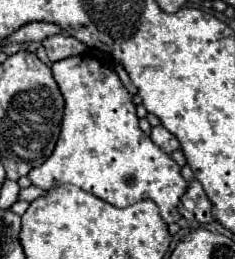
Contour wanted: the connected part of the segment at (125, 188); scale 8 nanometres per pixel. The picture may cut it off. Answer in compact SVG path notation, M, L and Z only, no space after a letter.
M87 54L65 58L61 62L55 62L51 68L53 68L53 78L59 84L59 90L65 98L65 112L61 122L61 134L53 154L39 168L33 168L29 172L33 186L39 186L43 190L53 190L59 184L73 184L117 208L125 208L139 200L153 200L159 206L165 224L179 222L181 212L177 206L181 196L187 192L189 182L181 176L181 166L139 128L133 96L121 84L119 76L105 62L91 58Z

